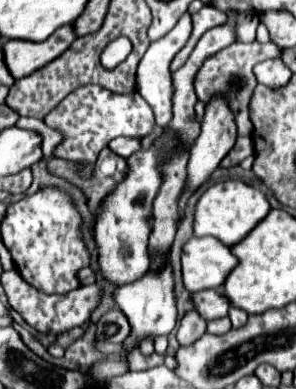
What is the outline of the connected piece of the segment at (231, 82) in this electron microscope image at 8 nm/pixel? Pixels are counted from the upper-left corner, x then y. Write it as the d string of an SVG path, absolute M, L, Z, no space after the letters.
M258 40L248 42L248 44L234 42L228 48L220 50L218 54L206 58L206 62L202 64L202 68L196 74L194 88L196 88L196 94L202 102L208 102L212 98L212 94L216 94L216 92L222 92L230 100L230 106L236 114L236 124L238 124L240 136L250 136L254 132L254 124L250 122L250 98L256 88L256 76L252 72L252 68L258 62L268 60L268 58L280 58L280 48L272 42L268 42L268 44L262 44Z

